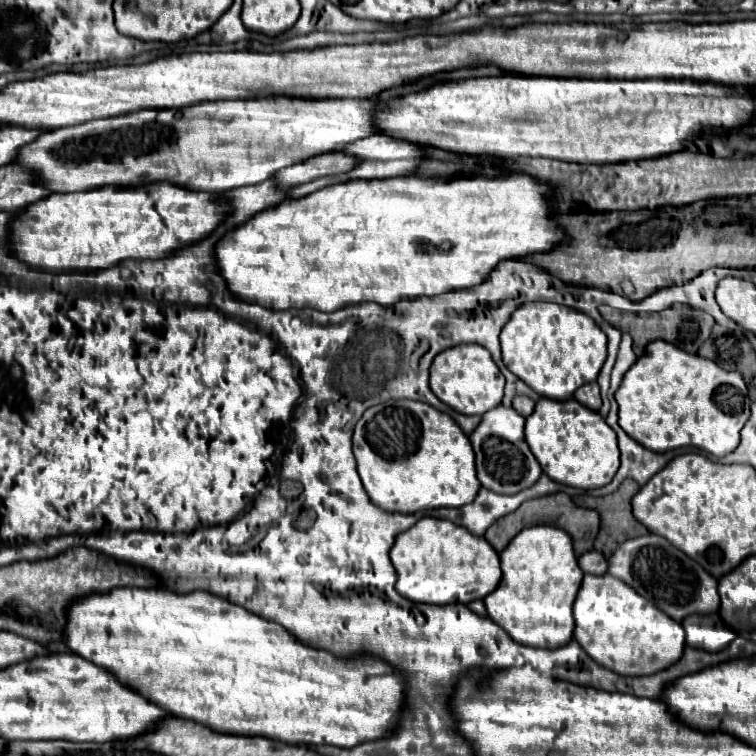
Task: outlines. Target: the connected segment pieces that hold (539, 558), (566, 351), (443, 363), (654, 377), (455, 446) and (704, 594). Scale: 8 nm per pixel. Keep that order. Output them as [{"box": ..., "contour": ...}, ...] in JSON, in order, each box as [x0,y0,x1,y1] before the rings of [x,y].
[{"box":[484,525,584,649],"contour":[[[550,525],[528,527],[510,541],[504,553],[500,553],[500,561],[502,561],[502,581],[496,587],[496,591],[492,591],[484,599],[490,619],[494,623],[500,623],[500,627],[504,627],[504,631],[508,631],[508,635],[516,639],[516,643],[524,643],[528,647],[556,649],[568,643],[572,639],[572,627],[574,627],[572,603],[584,579],[584,571],[580,569],[578,559],[574,555],[572,537],[566,531],[560,531],[558,527],[550,527]]]},{"box":[500,303,606,399],"contour":[[[524,303],[500,333],[504,365],[538,395],[568,399],[576,387],[596,381],[606,361],[606,335],[584,313],[558,303]]]},{"box":[430,345,504,415],"contour":[[[456,345],[436,355],[430,369],[432,393],[462,415],[484,415],[500,405],[504,395],[504,375],[498,371],[492,355],[482,345]]]},{"box":[616,341,750,457],"contour":[[[652,341],[646,353],[628,369],[616,391],[616,401],[620,405],[620,427],[638,443],[656,453],[666,453],[680,447],[696,447],[716,457],[732,453],[740,443],[740,429],[750,417],[748,389],[740,373],[724,371],[716,363],[680,351],[668,341]]]},{"box":[354,401,480,513],"contour":[[[388,401],[370,407],[354,429],[354,457],[358,465],[364,489],[374,505],[384,511],[414,513],[426,507],[462,507],[472,503],[478,495],[480,481],[476,477],[474,449],[460,427],[450,419],[450,415],[432,409],[428,403],[420,401]]]},{"box":[608,533,720,621],"contour":[[[654,533],[620,543],[610,557],[608,573],[628,583],[636,593],[678,621],[692,613],[716,613],[720,607],[718,581],[694,559]]]}]

